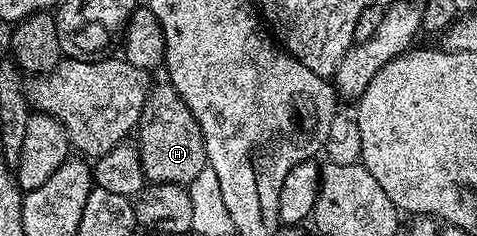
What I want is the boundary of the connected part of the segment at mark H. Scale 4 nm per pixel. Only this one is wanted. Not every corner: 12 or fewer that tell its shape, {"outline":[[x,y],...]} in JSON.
{"outline":[[169,84],[136,127],[147,183],[186,186],[208,165],[200,126]]}

